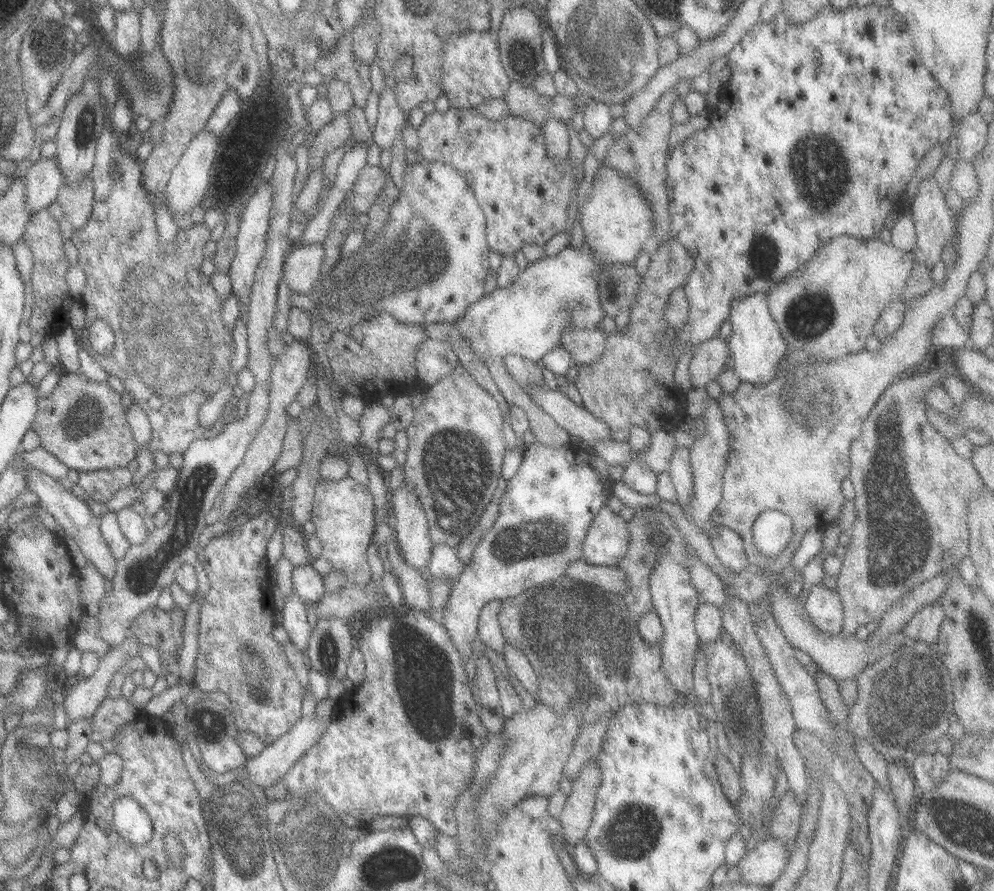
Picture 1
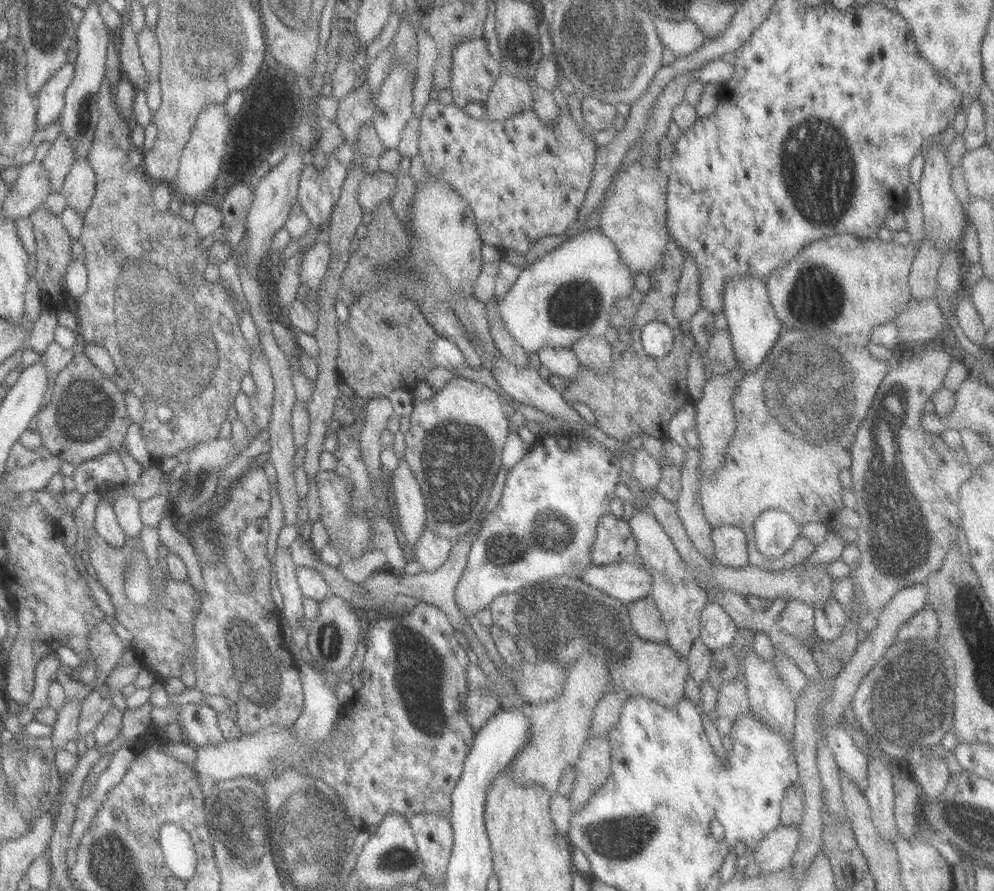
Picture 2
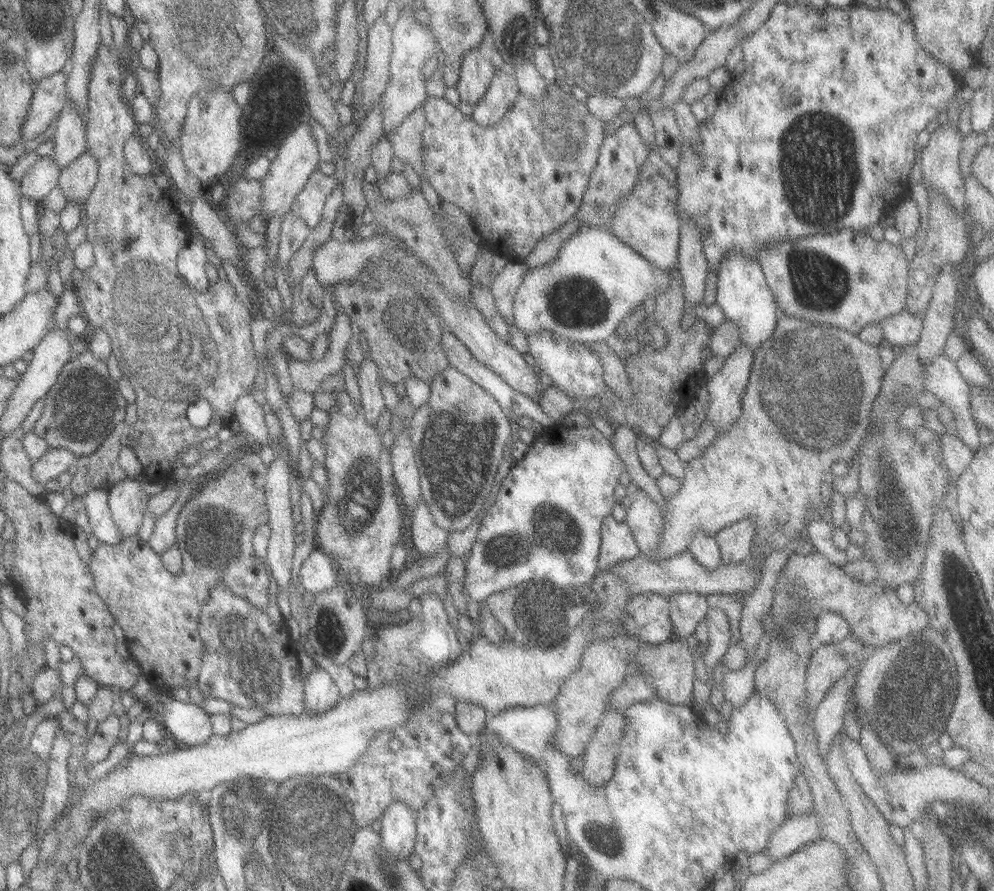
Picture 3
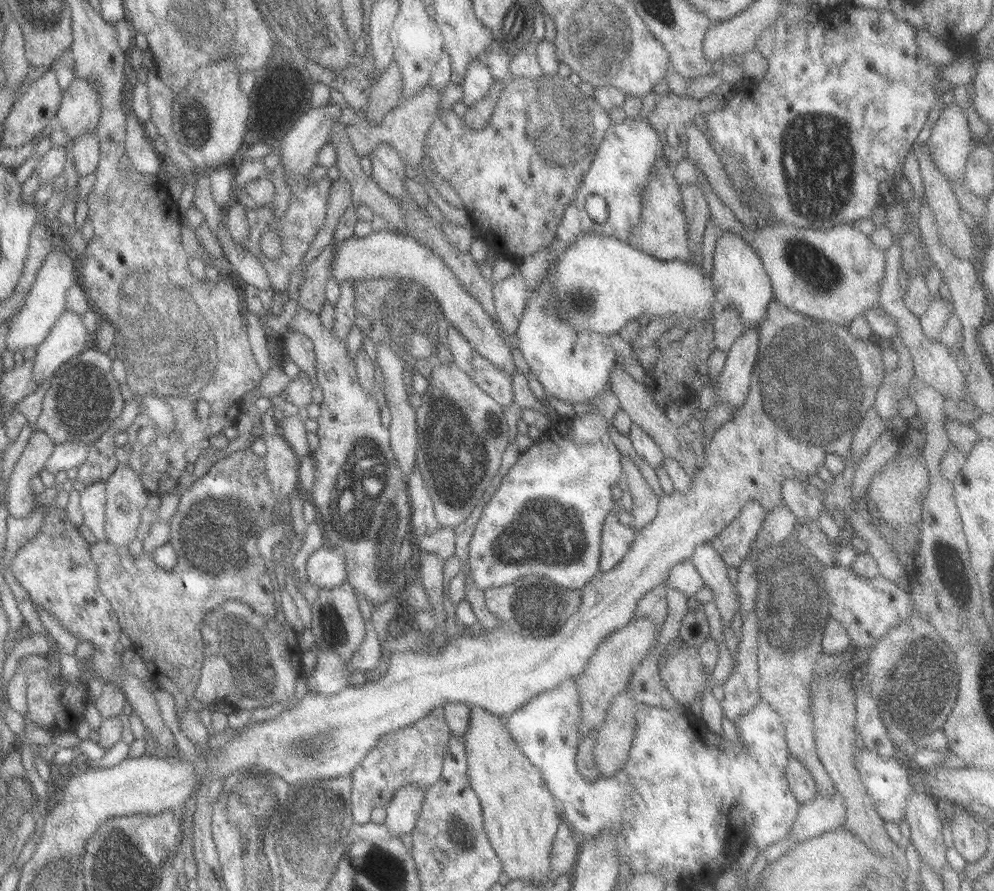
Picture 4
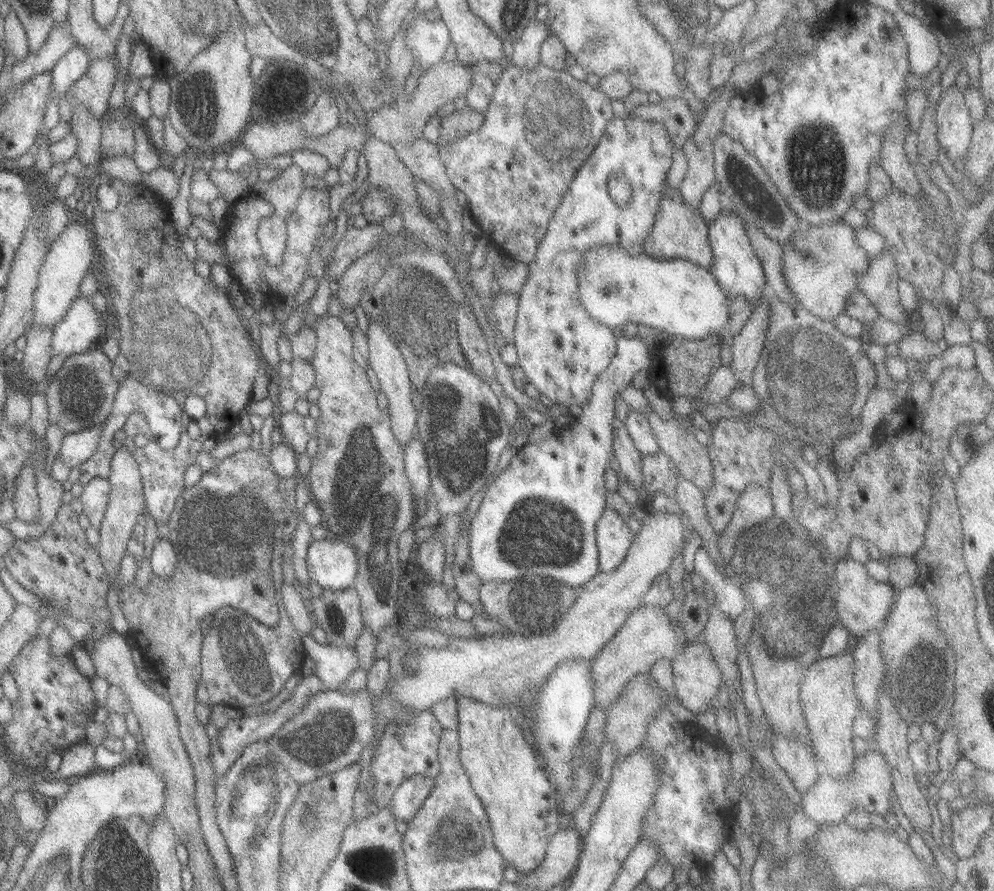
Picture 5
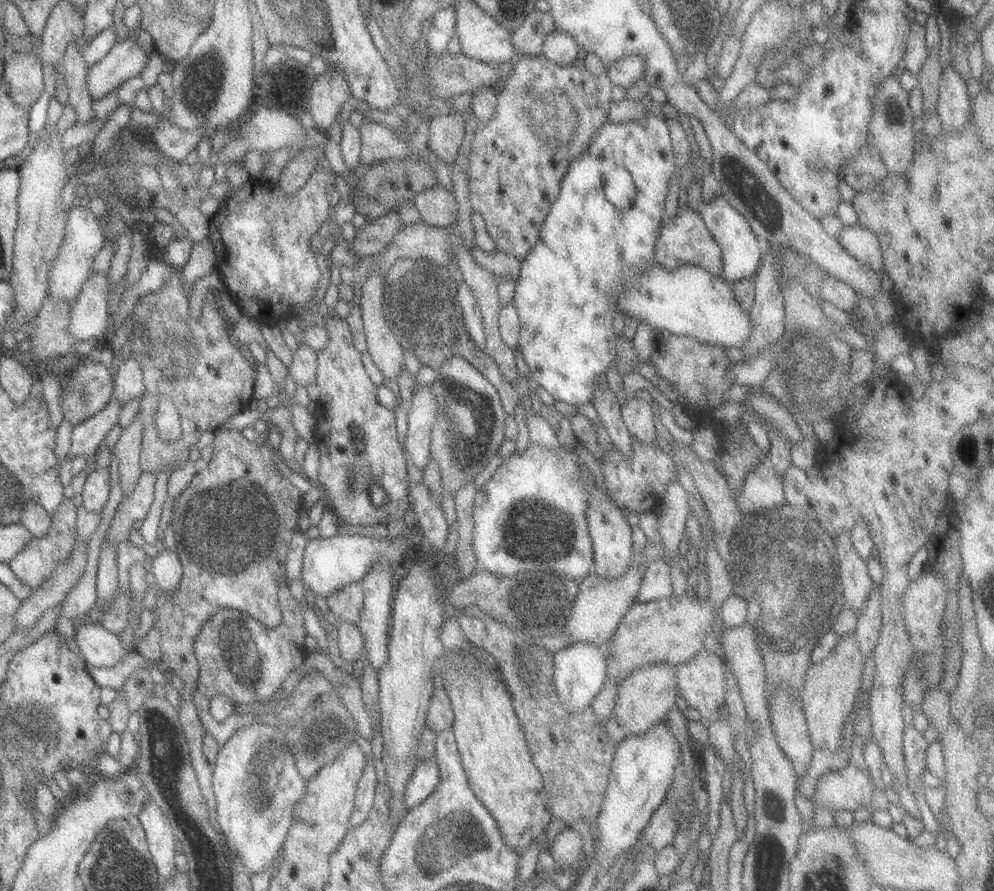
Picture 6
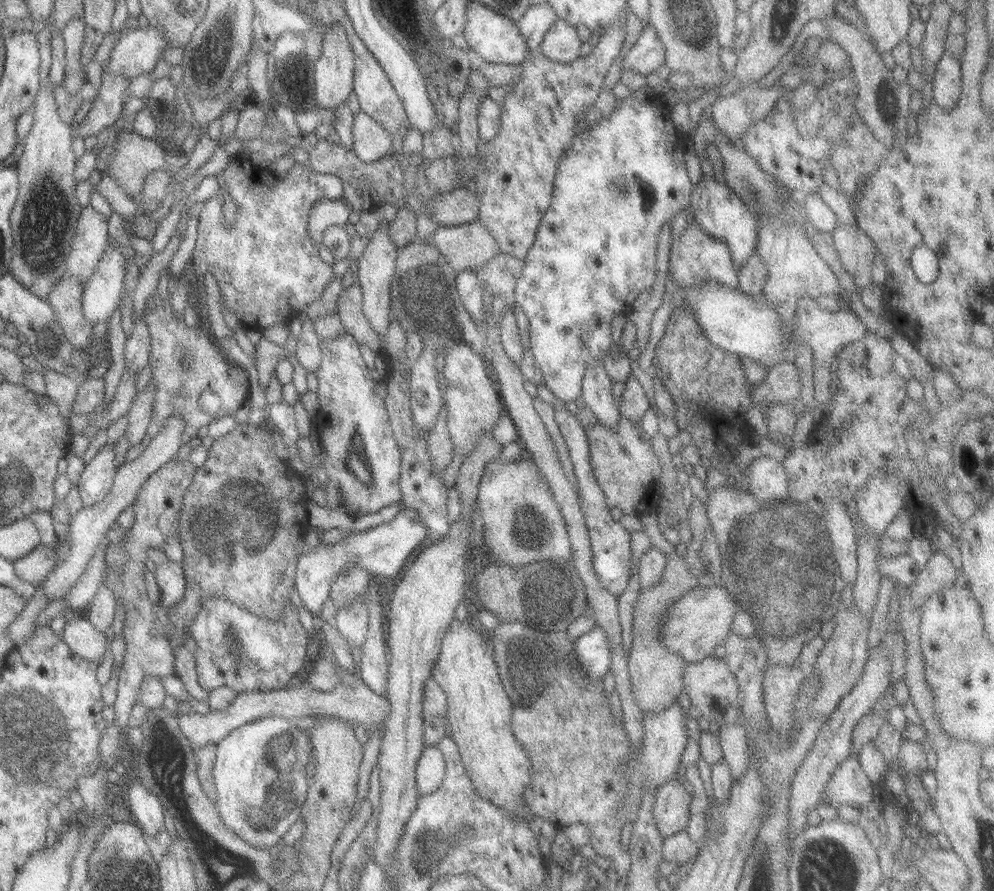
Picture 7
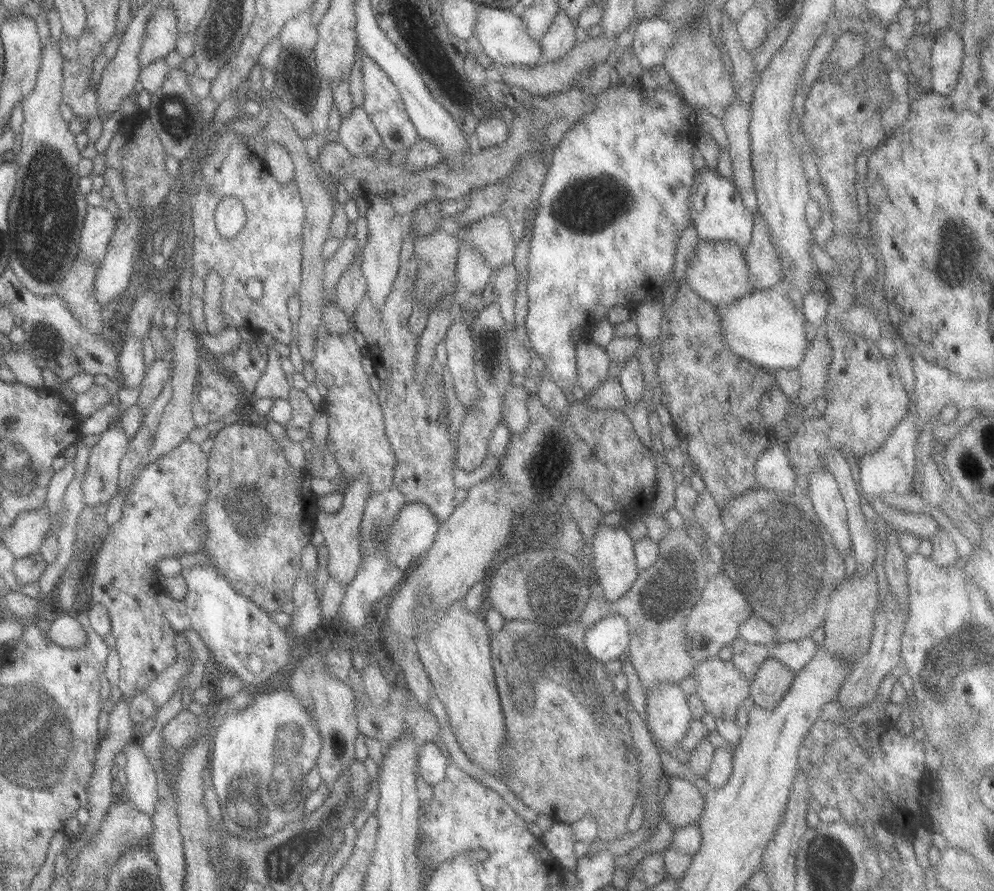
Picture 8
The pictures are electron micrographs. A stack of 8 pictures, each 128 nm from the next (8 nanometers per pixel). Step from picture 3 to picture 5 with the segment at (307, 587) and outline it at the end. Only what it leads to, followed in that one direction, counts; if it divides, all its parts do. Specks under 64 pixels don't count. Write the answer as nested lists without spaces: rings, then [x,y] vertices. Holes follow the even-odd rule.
[[[326,538],[309,543],[306,569],[310,582],[333,591],[351,586],[356,575],[356,554],[349,543]]]

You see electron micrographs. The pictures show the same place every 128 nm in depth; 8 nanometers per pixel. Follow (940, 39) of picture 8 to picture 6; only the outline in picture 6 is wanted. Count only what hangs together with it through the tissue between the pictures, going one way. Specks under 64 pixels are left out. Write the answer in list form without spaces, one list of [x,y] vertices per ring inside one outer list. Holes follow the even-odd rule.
[[[948,66],[942,70],[938,82],[936,114],[944,132],[961,130],[970,120],[971,101],[967,95],[965,81]]]

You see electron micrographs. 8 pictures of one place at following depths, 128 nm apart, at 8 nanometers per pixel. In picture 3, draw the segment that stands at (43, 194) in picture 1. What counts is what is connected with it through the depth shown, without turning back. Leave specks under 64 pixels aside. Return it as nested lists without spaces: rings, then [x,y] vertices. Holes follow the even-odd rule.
[[[67,101],[48,134],[53,143],[49,157],[59,170],[71,164],[79,154],[86,150],[85,123],[85,118],[79,116],[76,108]]]

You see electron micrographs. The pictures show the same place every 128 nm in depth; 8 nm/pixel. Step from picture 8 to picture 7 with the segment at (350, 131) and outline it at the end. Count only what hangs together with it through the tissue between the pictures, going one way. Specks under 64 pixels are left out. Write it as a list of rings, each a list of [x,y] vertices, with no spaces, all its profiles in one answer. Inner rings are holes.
[[[359,111],[352,118],[352,151],[364,163],[379,160],[391,154],[390,134],[370,116]]]

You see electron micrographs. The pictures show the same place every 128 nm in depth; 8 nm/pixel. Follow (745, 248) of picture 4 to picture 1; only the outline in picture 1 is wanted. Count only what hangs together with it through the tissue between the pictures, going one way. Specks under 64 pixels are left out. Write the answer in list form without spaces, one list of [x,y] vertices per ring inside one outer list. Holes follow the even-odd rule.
[[[755,292],[732,300],[727,318],[731,325],[730,335],[726,338],[729,364],[740,381],[748,381],[753,387],[765,385],[777,374],[777,364],[788,350],[769,314],[766,296],[766,292]]]

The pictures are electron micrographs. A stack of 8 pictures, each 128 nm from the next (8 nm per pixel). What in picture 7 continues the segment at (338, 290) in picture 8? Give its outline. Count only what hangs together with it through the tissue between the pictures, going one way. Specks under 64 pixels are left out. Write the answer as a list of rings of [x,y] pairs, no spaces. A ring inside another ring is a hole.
[[[357,282],[342,289],[337,299],[338,319],[343,332],[350,334],[358,345],[367,346],[379,354],[382,349],[380,342],[361,312],[361,301],[361,291]]]

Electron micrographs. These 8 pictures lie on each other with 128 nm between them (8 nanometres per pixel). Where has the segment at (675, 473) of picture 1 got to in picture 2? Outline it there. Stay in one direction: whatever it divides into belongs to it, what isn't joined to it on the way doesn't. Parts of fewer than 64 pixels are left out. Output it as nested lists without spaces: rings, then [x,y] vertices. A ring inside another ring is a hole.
[[[688,447],[685,458],[679,465],[680,489],[673,506],[691,546],[711,562],[713,560],[710,536],[712,528],[703,516],[698,495],[697,464],[699,460],[701,457],[697,448]]]

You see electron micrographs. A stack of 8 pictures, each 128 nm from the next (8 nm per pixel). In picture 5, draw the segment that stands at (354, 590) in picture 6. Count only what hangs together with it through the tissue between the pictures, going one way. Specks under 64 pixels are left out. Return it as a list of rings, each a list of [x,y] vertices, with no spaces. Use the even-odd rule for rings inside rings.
[[[352,586],[333,591],[323,589],[318,597],[306,597],[308,613],[325,632],[329,646],[348,646],[353,649],[364,627],[360,600]]]

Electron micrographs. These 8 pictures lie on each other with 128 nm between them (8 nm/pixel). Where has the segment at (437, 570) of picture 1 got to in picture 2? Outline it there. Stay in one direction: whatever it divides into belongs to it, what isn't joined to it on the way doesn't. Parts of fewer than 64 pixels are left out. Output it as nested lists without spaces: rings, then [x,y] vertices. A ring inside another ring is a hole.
[[[423,528],[413,544],[412,552],[421,570],[429,572],[439,568],[445,562],[452,545],[447,539],[437,537],[429,529]]]

